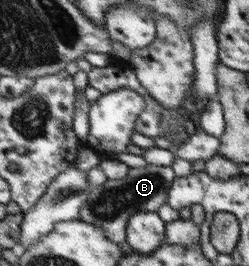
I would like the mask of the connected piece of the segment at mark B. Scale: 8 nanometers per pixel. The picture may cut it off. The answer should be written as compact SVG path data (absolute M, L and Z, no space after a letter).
M149 164L147 167L130 168L128 174L122 179L108 179L102 185L91 186L87 201L79 208L79 220L91 225L97 225L99 229L103 229L107 233L106 237L111 242L121 245L126 241L126 229L129 218L133 217L133 214L137 212L157 212L162 204L167 203L167 190L171 188L175 178L174 169L171 166L163 167Z

